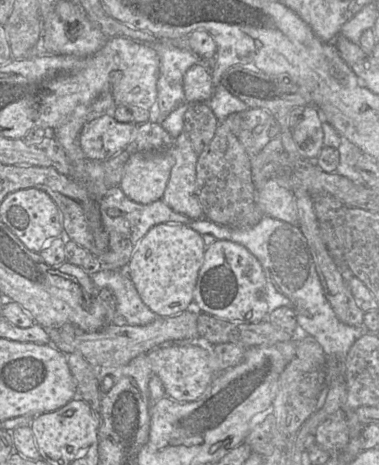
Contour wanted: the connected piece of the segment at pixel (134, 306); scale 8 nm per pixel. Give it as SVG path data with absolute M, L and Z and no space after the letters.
M126 267L120 270L102 268L91 275L91 281L97 291L107 288L112 292L120 322L142 326L158 318L141 300L133 282L126 274Z

